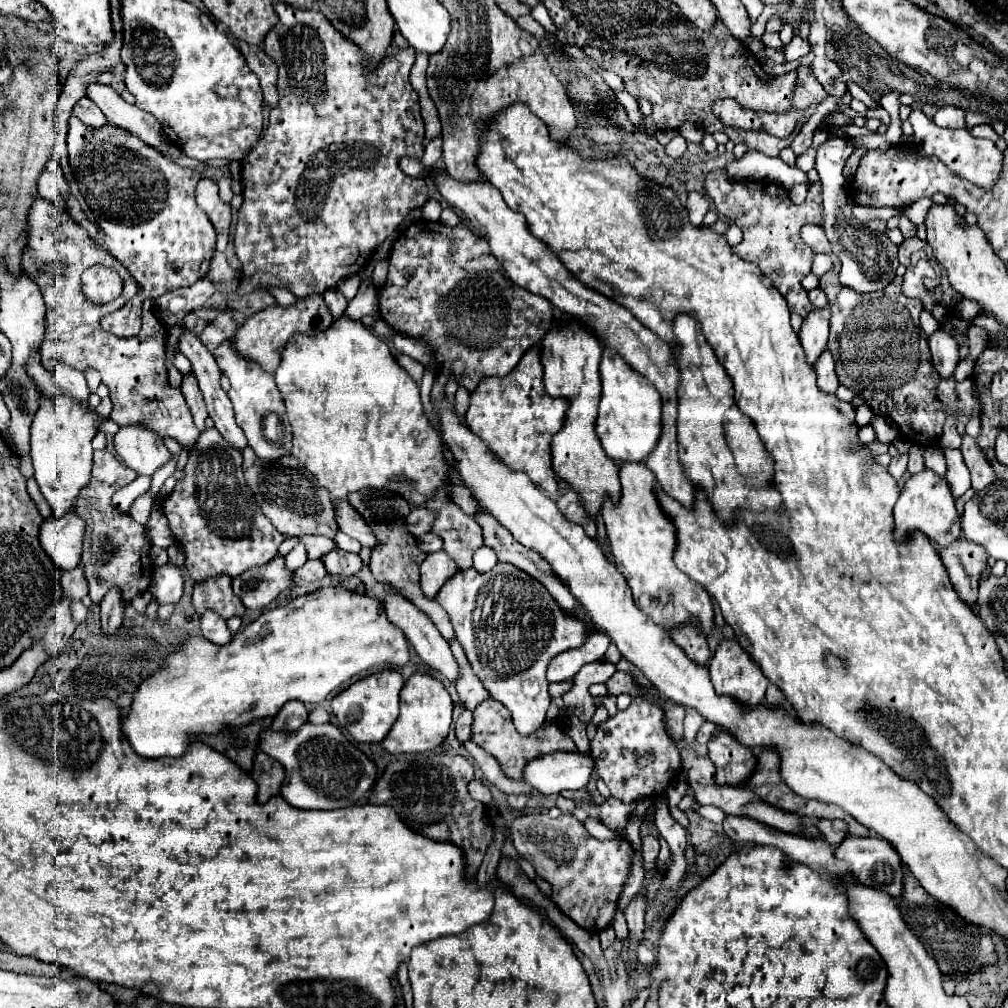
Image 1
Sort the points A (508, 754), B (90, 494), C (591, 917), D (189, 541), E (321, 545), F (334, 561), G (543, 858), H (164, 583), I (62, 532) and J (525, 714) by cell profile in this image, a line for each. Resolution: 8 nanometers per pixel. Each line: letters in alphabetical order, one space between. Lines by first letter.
A
B
C G
D
E
F
H
I
J

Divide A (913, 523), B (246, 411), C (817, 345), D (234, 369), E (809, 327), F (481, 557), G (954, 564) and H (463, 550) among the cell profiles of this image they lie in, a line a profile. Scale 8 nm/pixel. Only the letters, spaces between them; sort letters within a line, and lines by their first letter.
A
B D
C E
F
G
H

